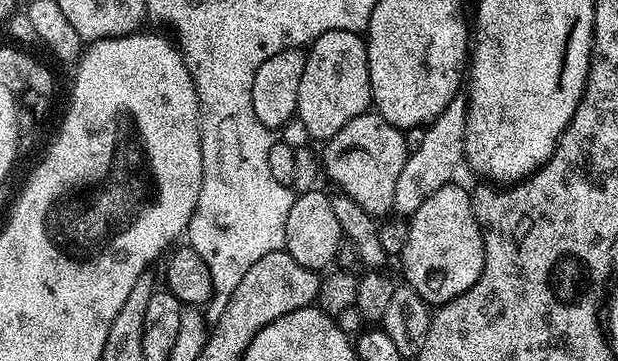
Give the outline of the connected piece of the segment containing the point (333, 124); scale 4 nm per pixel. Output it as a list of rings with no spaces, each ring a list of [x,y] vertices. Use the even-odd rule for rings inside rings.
[[[328,31],[310,42],[304,76],[300,78],[297,120],[319,143],[329,141],[344,123],[371,108],[370,68],[366,42],[352,31]]]

